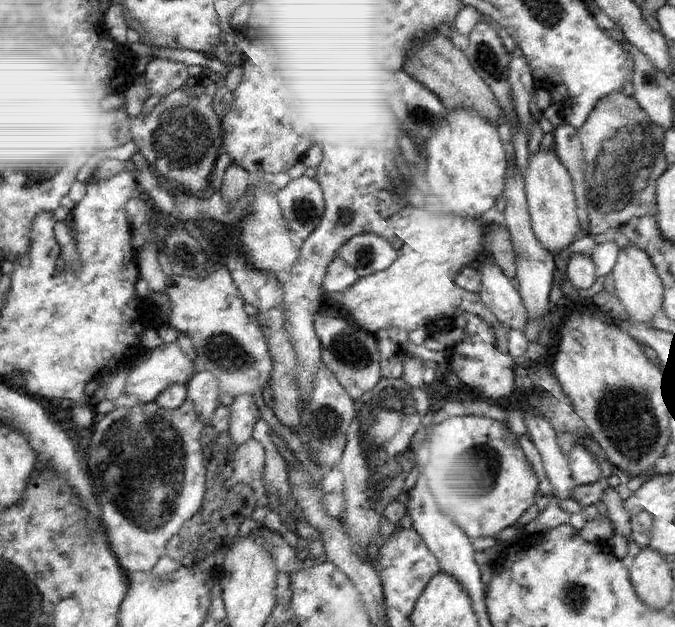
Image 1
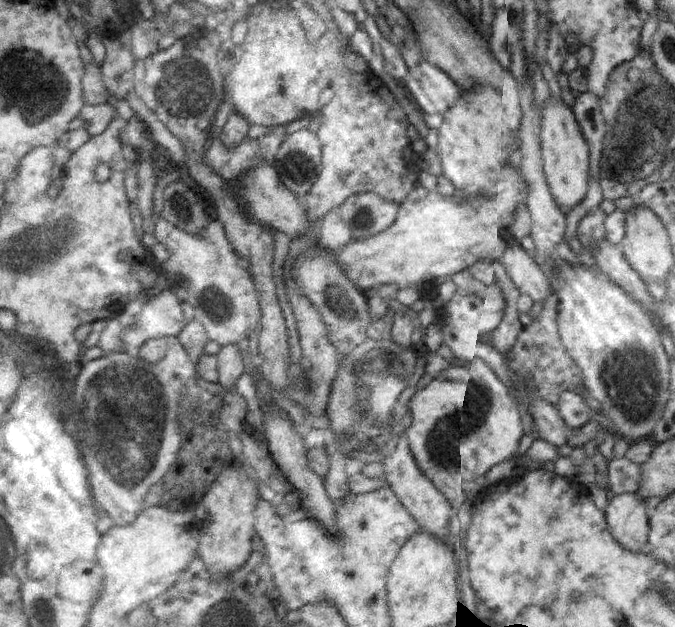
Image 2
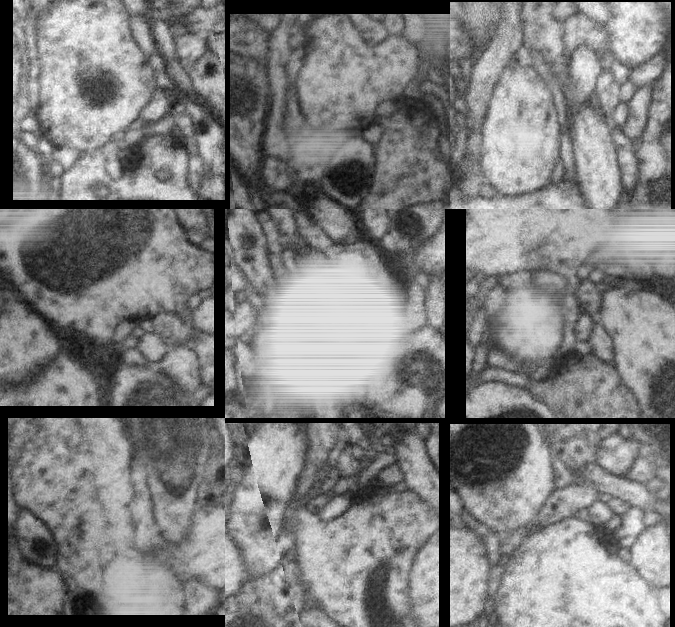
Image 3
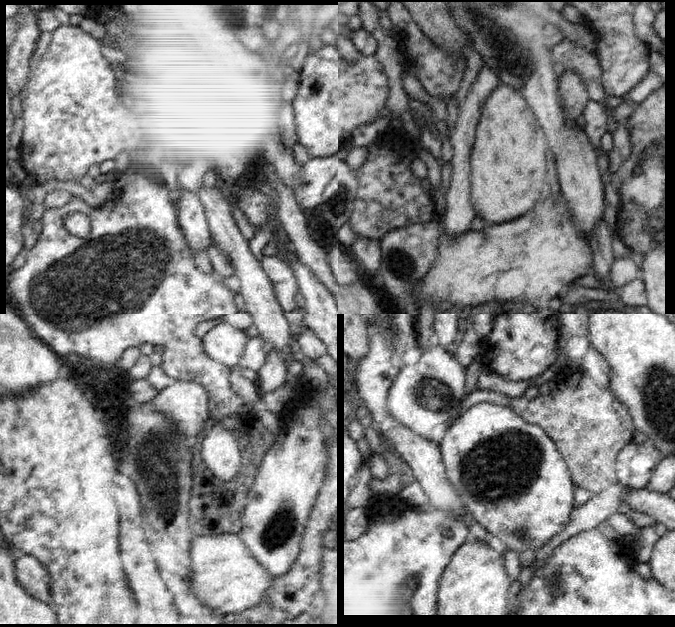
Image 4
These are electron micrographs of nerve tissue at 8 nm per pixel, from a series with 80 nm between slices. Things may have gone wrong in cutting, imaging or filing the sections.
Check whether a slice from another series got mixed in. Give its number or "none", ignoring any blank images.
none

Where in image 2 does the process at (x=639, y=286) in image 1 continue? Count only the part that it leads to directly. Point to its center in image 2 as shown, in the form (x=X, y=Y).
(x=646, y=244)

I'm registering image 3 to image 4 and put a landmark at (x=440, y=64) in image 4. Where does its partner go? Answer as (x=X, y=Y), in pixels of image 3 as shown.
(x=458, y=30)

